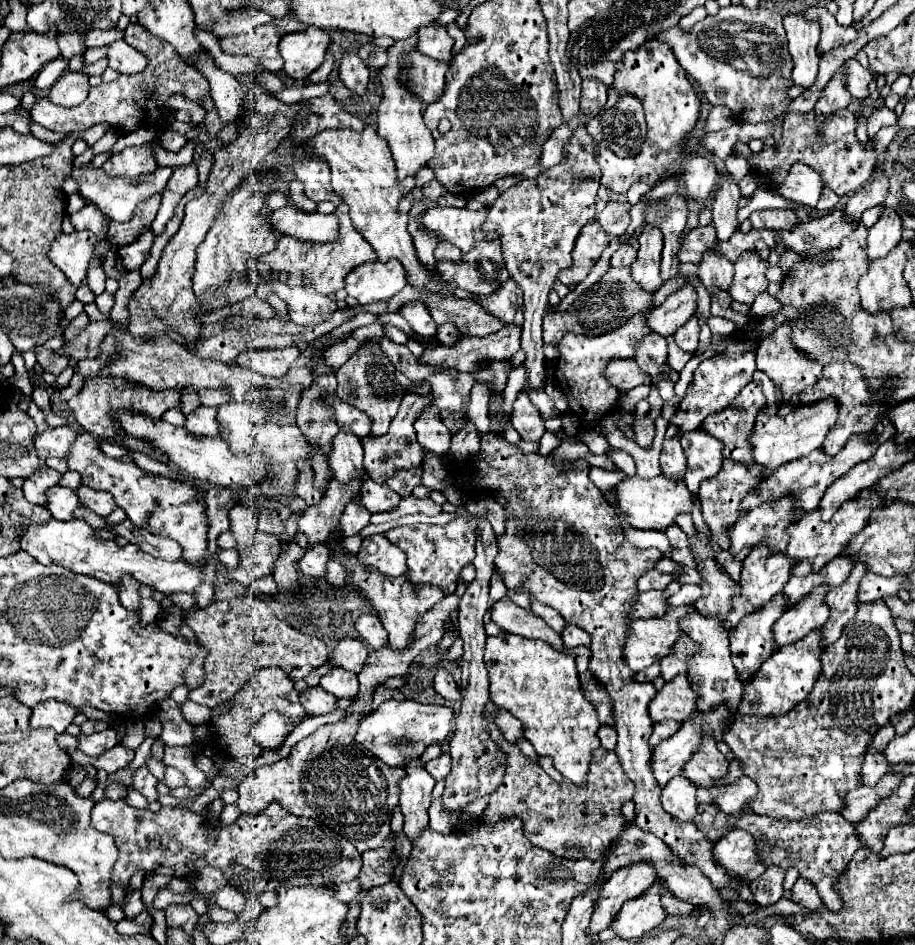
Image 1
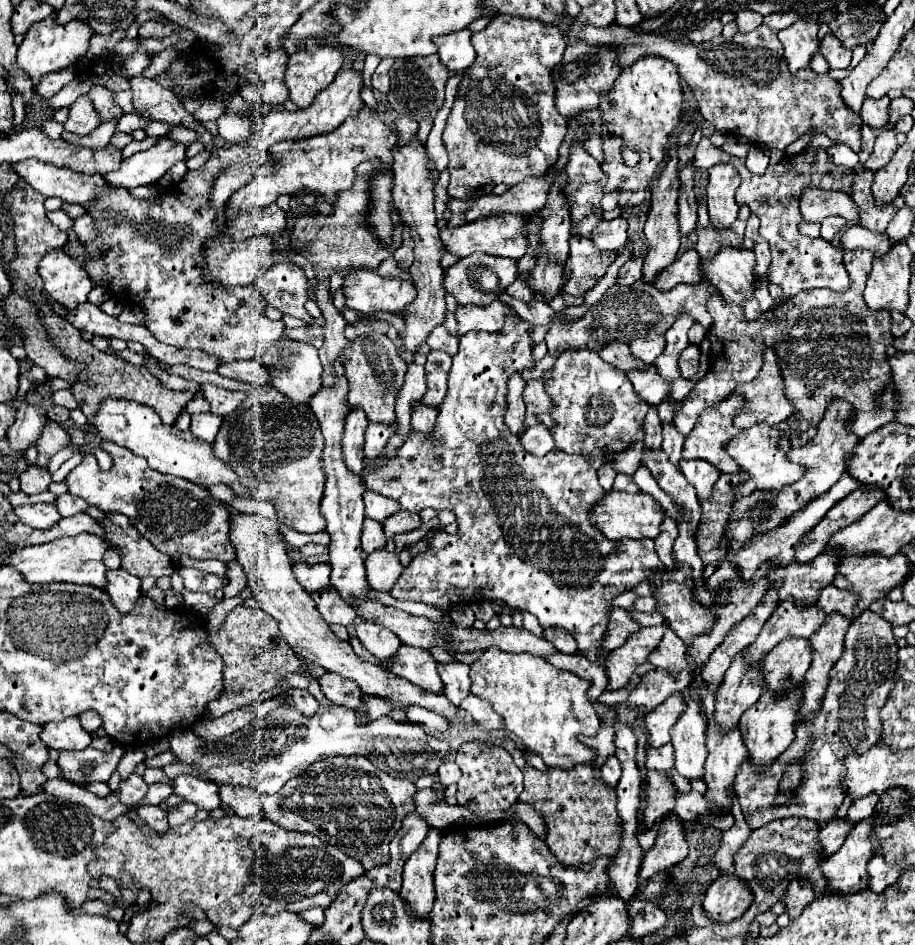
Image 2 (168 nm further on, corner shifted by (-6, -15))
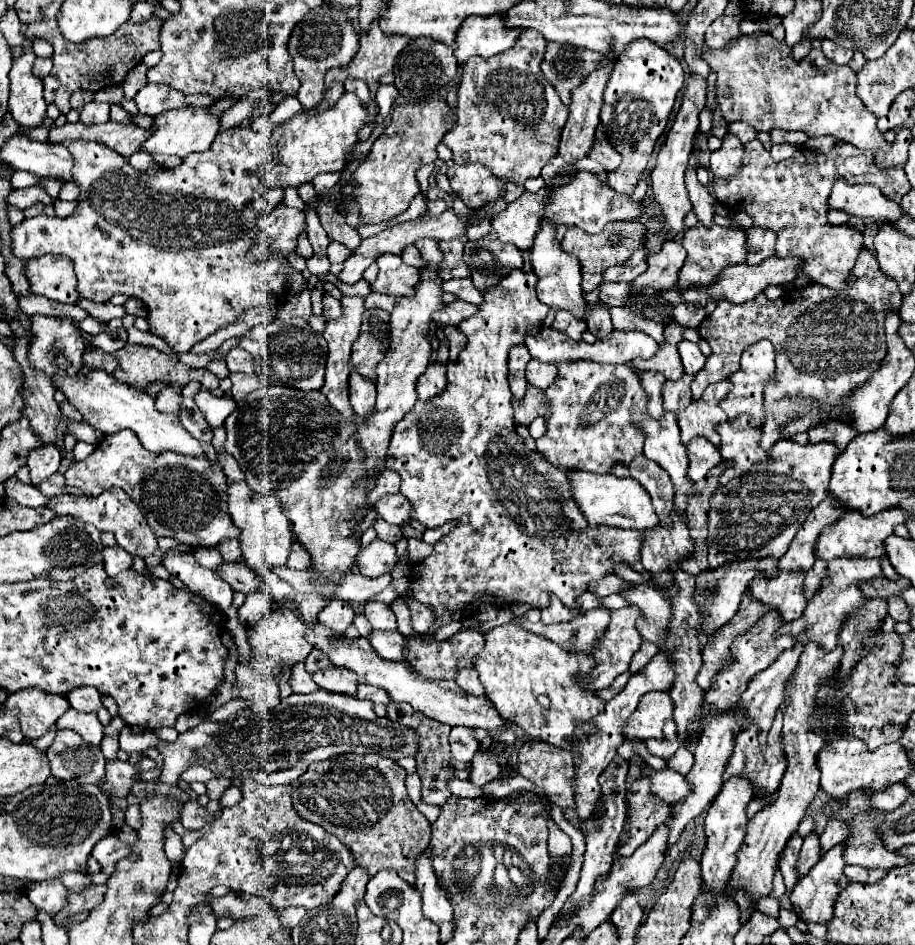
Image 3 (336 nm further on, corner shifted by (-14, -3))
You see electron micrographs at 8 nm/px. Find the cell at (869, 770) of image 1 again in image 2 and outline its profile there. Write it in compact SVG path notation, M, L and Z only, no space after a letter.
M869 795L867 799L857 799L857 801L853 801L853 805L851 805L849 811L847 811L847 819L857 823L857 821L863 821L863 819L871 817L877 799L879 799L879 795Z

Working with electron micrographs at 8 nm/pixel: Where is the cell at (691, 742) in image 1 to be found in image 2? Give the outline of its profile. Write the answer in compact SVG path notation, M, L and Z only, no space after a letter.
M647 771L647 787L643 791L645 807L641 819L643 833L649 831L657 819L667 817L671 813L671 809L675 807L675 799L671 799L671 791L677 791L677 787L665 777L665 773Z

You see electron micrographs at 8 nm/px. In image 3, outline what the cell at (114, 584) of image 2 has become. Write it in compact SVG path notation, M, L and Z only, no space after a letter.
M107 547L107 549L103 549L103 557L105 557L105 561L103 561L105 571L111 577L115 577L121 571L127 571L127 569L133 567L133 557L127 555L127 551L123 551L121 547Z

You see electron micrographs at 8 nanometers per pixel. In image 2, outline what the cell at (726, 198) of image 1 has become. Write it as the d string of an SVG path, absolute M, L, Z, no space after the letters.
M715 165L709 169L707 183L707 209L715 227L729 229L729 225L737 219L739 205L735 203L735 191L741 183L739 173L733 165Z

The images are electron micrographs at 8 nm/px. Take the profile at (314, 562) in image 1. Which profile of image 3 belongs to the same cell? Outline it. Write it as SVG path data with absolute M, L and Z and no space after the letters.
M293 543L291 555L287 559L287 567L291 567L291 569L309 569L311 567L311 555L307 555L307 549L301 543Z

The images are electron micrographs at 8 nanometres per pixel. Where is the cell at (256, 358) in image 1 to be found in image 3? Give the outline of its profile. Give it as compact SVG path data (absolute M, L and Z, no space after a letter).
M233 347L233 349L227 353L225 361L227 361L229 371L239 371L239 373L245 373L245 375L253 375L253 373L255 373L255 365L253 365L251 353L241 351L239 347Z

